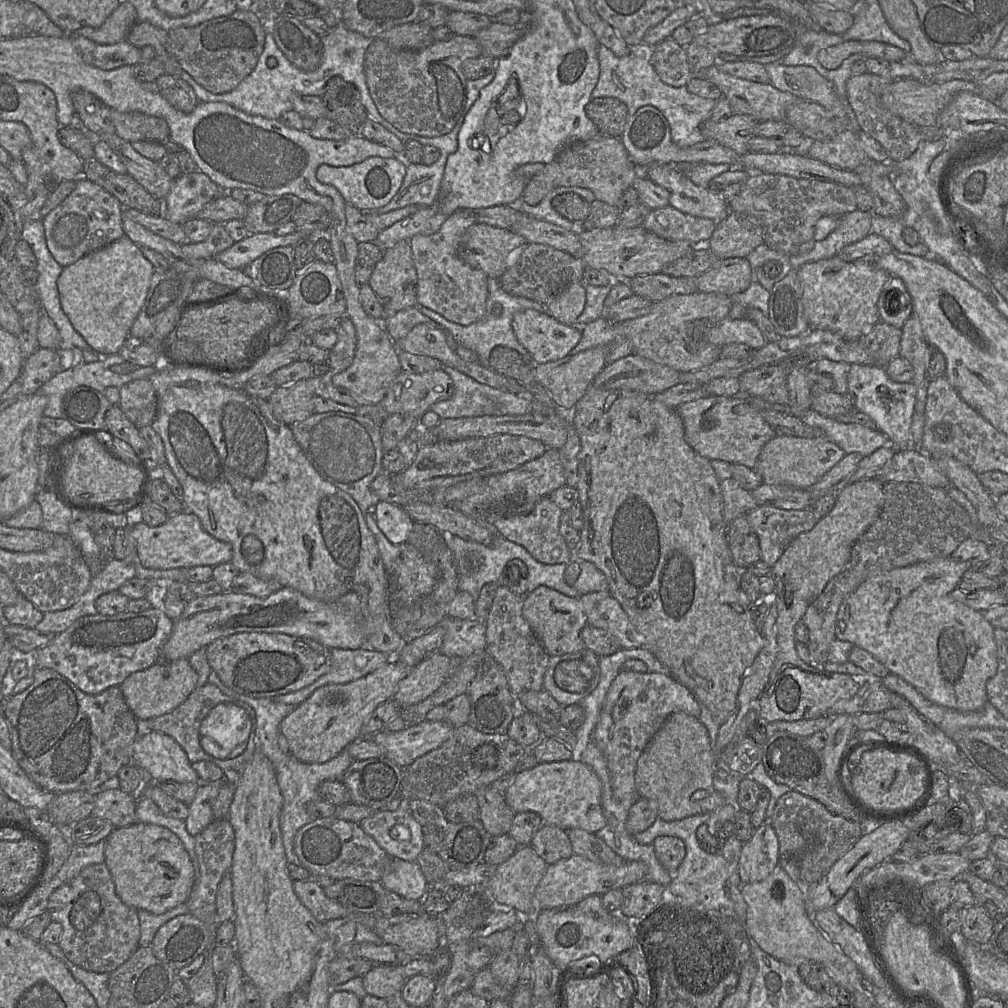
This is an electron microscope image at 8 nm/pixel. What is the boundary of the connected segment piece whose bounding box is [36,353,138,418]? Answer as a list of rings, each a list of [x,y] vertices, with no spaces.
[[[116,353],[105,357],[104,360],[78,365],[56,374],[36,392],[37,394],[43,394],[48,397],[48,403],[44,409],[44,416],[63,418],[62,400],[70,390],[79,386],[87,386],[103,393],[108,387],[120,388],[124,384],[132,381],[132,372],[137,368],[138,366],[131,364],[119,353]]]

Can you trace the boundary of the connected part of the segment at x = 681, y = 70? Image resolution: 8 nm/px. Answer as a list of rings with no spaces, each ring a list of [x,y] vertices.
[[[671,37],[647,50],[661,80],[672,86],[685,86],[693,76],[686,56],[686,47],[679,45]]]

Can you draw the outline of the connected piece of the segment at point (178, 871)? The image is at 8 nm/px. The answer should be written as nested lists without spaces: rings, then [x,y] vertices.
[[[137,822],[123,828],[115,828],[106,838],[105,862],[112,876],[115,892],[130,908],[146,910],[154,915],[186,903],[195,881],[193,865],[180,839],[170,830],[155,824]]]

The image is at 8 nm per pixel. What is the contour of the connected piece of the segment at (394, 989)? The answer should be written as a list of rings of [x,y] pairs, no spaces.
[[[387,964],[374,965],[362,979],[366,993],[381,999],[401,992],[407,980],[397,971],[396,965]]]

